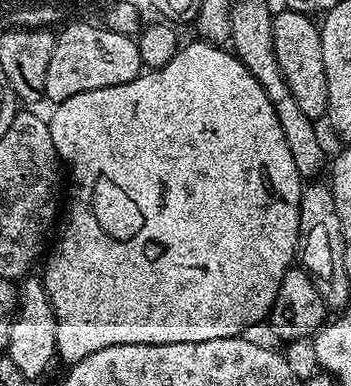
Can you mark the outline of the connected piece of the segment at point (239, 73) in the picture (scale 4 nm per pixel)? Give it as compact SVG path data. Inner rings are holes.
M196 39L196 44L184 43L169 62L160 68L144 71L133 82L125 82L121 86L109 86L105 90L85 90L85 94L73 94L73 98L65 98L65 102L54 105L50 110L49 123L53 134L55 153L64 165L71 167L71 180L75 183L75 197L71 200L71 209L67 212L67 225L55 244L55 249L46 257L47 265L43 268L41 279L45 290L49 294L49 302L53 306L53 314L57 318L57 346L58 359L74 362L85 358L89 354L97 354L97 350L105 350L105 346L114 344L172 344L173 342L209 342L210 340L229 340L244 335L246 328L259 324L271 315L271 307L277 298L277 290L281 290L281 278L296 263L299 250L299 223L301 222L301 194L305 183L304 177L297 170L297 162L293 162L293 153L289 150L289 142L285 142L285 134L281 131L281 122L277 122L277 114L273 110L273 102L265 98L265 90L261 90L261 82L249 74L238 56L232 54L226 47L208 44L206 40Z

